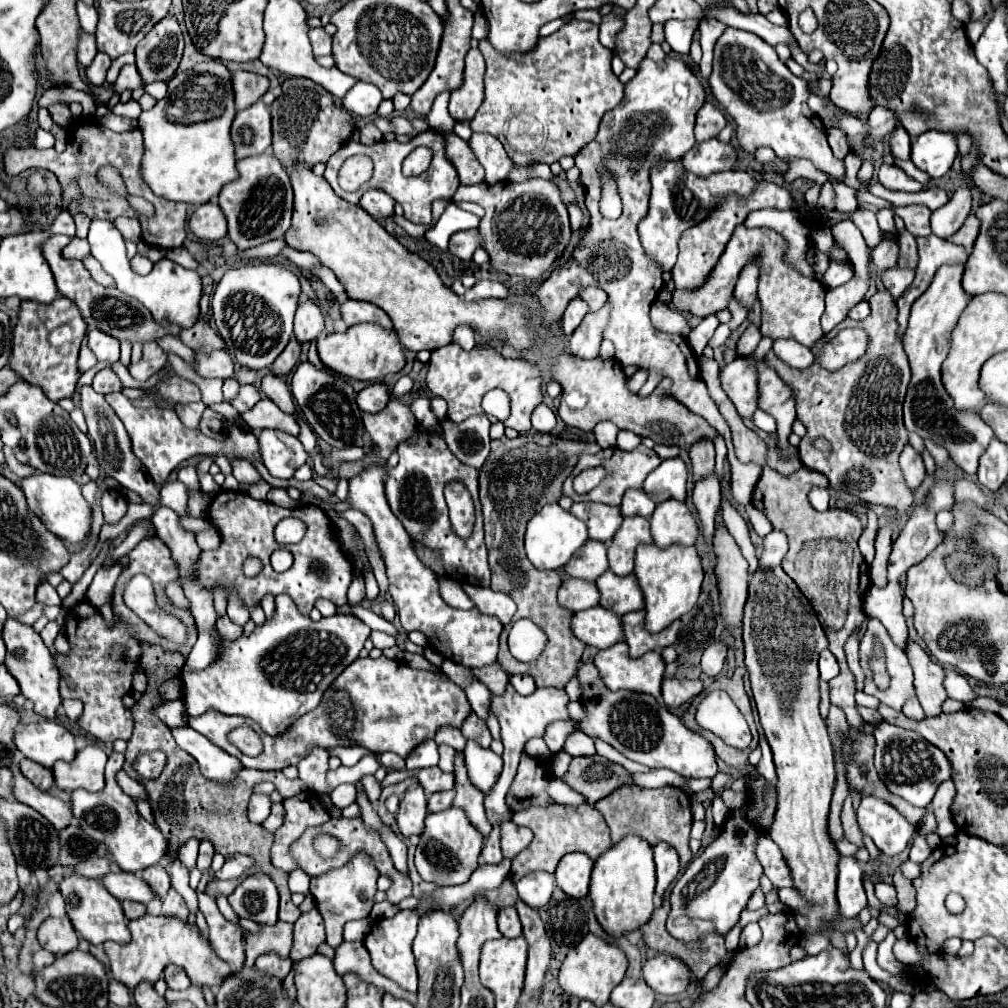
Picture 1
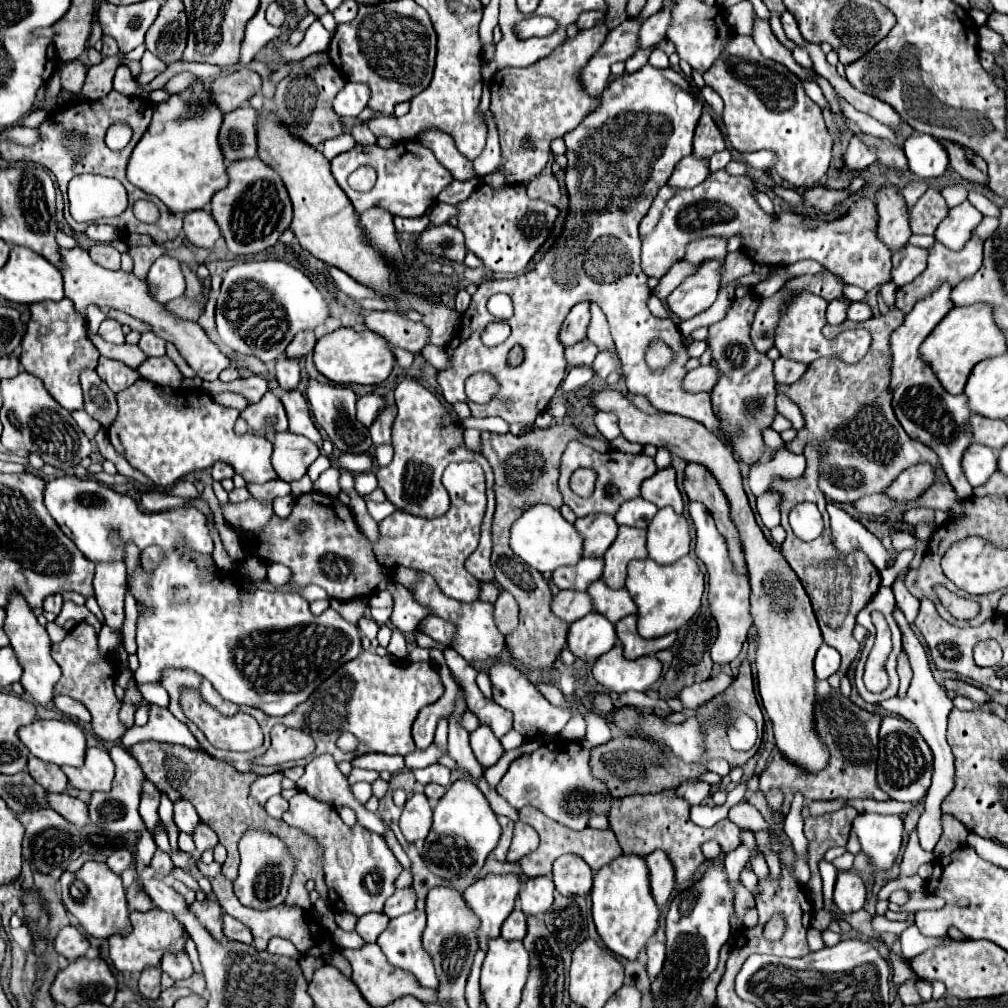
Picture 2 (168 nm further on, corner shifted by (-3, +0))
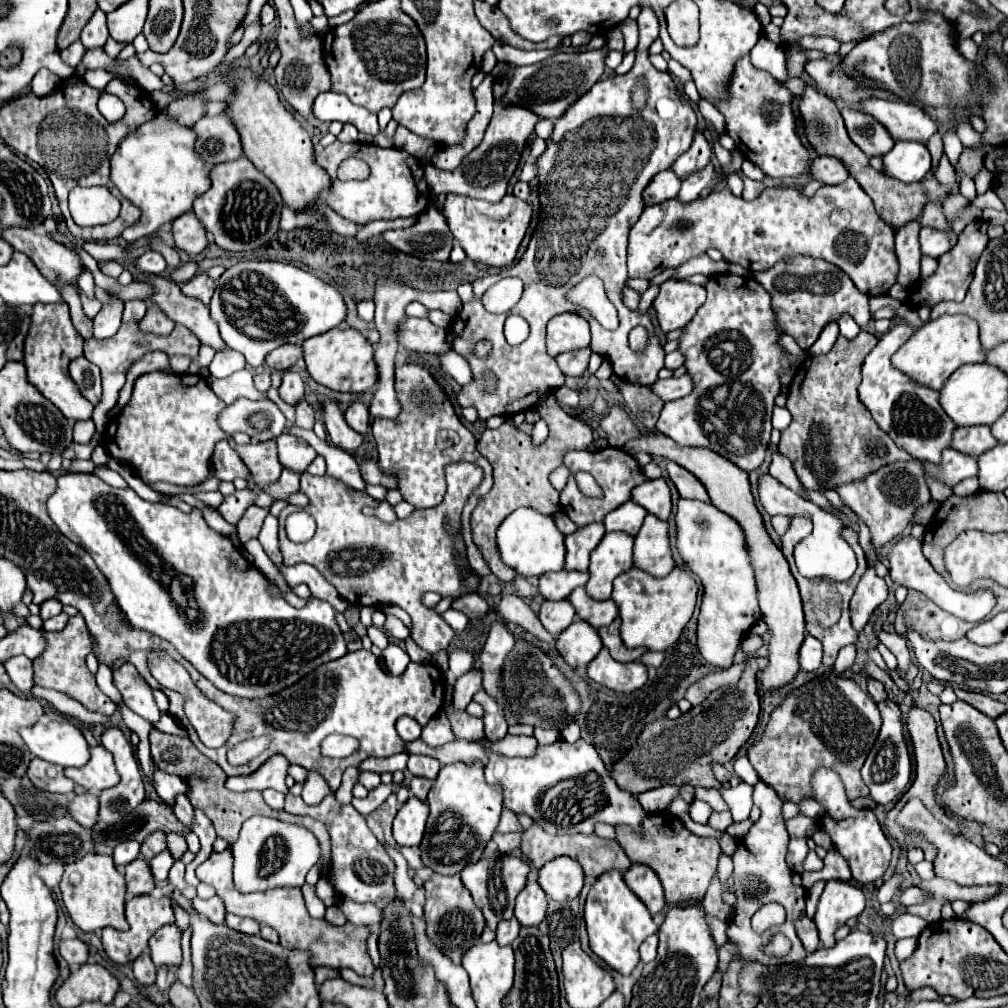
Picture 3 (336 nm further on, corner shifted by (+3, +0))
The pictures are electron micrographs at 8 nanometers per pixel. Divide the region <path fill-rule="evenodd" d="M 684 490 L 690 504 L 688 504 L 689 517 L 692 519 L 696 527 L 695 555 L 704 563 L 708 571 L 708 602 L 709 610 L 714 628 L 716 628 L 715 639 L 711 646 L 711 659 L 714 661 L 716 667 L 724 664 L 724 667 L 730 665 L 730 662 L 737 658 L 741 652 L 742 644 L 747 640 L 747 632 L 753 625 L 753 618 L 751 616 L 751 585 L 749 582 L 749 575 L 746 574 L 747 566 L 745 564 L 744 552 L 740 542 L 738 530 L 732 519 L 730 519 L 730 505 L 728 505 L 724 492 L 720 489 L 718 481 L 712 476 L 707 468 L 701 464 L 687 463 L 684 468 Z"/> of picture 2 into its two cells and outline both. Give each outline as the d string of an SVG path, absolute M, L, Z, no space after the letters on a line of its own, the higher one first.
M687 463L684 468L684 490L688 500L704 504L709 513L712 513L720 534L724 536L725 543L728 543L735 568L740 574L746 574L747 566L740 536L730 519L730 505L716 478L701 464Z
M690 501L688 504L689 517L692 519L694 526L696 527L696 538L695 545L696 551L695 555L697 558L704 563L706 570L708 571L708 602L709 610L711 612L711 618L714 628L716 628L715 639L711 646L711 659L714 661L716 667L719 667L720 664L724 664L724 667L730 665L730 662L737 658L738 654L741 652L742 644L747 640L747 632L749 628L753 625L753 618L751 616L751 585L749 582L749 575L740 574L739 571L734 566L731 556L728 550L728 543L725 543L724 536L720 534L712 513L709 513L704 504L700 502Z

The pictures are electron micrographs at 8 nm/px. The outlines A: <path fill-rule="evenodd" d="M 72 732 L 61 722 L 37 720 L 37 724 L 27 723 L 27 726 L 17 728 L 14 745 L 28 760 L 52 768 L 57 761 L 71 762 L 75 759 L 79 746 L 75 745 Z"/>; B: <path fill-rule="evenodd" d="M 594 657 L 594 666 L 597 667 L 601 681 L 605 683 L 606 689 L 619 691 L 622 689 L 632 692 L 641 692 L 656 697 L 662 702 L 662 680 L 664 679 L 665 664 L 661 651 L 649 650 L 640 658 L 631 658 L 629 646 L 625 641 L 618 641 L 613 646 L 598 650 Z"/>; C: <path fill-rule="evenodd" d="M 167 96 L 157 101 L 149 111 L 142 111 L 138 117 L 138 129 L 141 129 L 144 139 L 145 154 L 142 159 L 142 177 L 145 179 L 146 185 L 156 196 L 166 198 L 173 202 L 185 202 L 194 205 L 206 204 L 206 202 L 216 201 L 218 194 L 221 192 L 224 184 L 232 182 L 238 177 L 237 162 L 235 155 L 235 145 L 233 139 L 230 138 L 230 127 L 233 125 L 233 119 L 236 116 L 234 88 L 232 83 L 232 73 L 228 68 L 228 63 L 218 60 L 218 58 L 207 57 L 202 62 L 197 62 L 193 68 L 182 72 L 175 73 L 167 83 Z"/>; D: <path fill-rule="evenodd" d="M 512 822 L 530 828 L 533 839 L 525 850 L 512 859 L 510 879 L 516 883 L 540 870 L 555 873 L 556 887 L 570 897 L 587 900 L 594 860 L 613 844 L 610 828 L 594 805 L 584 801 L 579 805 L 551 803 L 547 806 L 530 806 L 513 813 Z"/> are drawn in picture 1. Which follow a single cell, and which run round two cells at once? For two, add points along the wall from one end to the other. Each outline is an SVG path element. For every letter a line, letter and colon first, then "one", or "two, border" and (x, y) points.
A: one
B: one
C: one
D: two, border (593, 861), (583, 852), (569, 852), (557, 863), (554, 869), (555, 872)

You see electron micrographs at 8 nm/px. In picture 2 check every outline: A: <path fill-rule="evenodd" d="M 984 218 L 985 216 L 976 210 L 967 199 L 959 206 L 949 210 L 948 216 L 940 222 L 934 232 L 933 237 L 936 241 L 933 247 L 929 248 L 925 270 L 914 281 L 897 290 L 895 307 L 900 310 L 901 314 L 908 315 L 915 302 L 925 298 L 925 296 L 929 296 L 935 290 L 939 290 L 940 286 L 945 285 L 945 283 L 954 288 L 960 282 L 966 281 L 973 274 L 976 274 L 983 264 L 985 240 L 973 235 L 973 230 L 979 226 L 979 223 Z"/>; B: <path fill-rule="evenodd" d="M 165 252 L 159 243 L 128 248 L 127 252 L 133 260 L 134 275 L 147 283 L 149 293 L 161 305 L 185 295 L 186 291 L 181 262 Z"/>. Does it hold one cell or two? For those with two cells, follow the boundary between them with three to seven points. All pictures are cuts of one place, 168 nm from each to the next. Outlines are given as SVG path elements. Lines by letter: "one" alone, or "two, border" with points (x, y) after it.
A: two, border (972, 234), (958, 250), (952, 250), (939, 241), (935, 242)
B: two, border (164, 253), (151, 264), (146, 276), (147, 282)

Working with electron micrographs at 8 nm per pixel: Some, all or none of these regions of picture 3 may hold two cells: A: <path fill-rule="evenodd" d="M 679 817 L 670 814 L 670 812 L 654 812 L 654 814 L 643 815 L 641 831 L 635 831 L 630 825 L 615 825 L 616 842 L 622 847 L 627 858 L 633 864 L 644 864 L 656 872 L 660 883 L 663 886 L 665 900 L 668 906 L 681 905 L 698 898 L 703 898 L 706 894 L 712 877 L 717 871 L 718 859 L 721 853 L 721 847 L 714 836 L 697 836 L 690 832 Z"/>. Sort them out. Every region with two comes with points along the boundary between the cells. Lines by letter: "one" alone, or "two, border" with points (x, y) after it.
A: one

